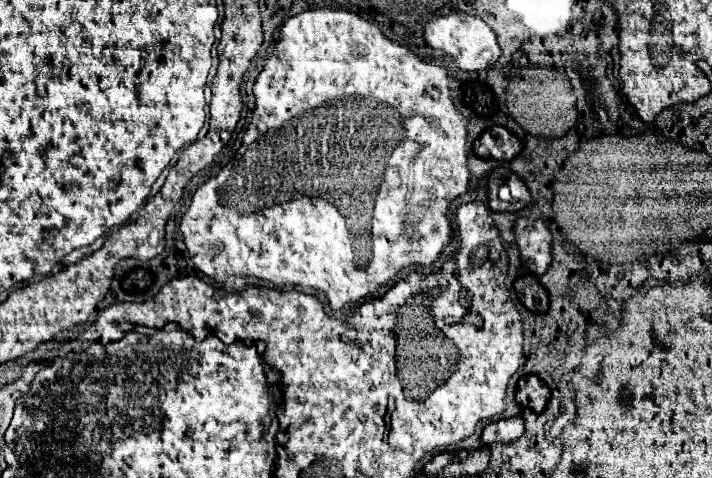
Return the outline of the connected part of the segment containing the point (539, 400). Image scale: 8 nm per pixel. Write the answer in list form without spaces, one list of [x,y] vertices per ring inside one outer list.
[[[522,376],[518,380],[518,390],[516,390],[516,400],[522,408],[528,408],[532,412],[542,412],[546,402],[550,400],[550,388],[538,378],[538,376]]]

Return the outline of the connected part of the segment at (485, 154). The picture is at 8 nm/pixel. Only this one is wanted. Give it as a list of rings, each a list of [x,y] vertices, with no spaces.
[[[494,126],[488,128],[476,142],[474,152],[480,158],[492,158],[498,162],[510,162],[524,150],[522,140],[518,140],[508,128]]]

